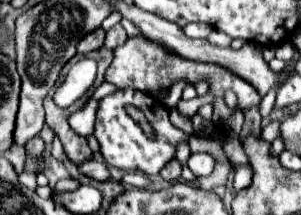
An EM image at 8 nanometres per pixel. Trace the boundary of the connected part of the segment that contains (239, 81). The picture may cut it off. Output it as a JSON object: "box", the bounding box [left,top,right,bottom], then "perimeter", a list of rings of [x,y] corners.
{"box":[106,37,260,125],"perimeter":[[[134,37],[134,39],[128,39],[124,45],[116,47],[114,49],[114,61],[110,63],[108,71],[106,71],[106,81],[108,83],[114,83],[118,89],[126,89],[126,87],[132,87],[132,89],[138,89],[138,91],[144,91],[148,95],[158,95],[158,89],[160,87],[170,87],[174,81],[178,79],[186,79],[188,83],[194,83],[198,79],[208,79],[210,83],[210,91],[216,95],[216,101],[214,101],[214,115],[212,115],[212,123],[216,125],[222,125],[226,123],[226,119],[234,113],[232,109],[228,109],[222,101],[222,91],[226,89],[232,89],[236,95],[238,95],[238,107],[244,109],[244,107],[252,107],[252,105],[258,105],[260,103],[260,95],[256,93],[256,89],[252,89],[252,85],[248,85],[248,81],[244,81],[242,77],[236,77],[236,73],[228,73],[224,67],[220,65],[208,65],[208,63],[196,63],[196,61],[188,61],[180,55],[170,55],[168,51],[164,51],[160,45],[148,41],[148,39],[140,39],[140,37]]]}

